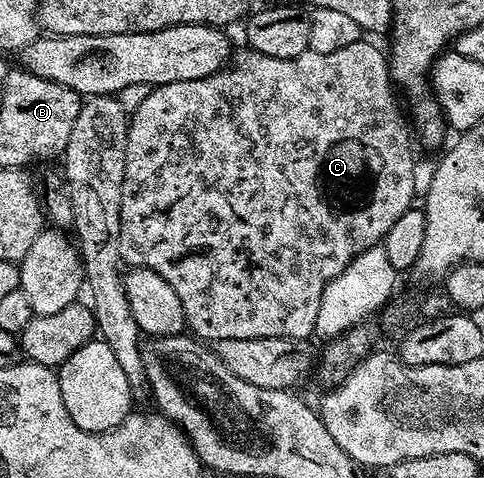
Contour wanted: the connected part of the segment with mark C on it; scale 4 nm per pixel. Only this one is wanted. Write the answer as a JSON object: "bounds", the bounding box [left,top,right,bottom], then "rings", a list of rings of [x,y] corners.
{"bounds":[120,39,416,343],"rings":[[[360,39],[356,43],[348,43],[348,47],[340,47],[340,51],[328,51],[327,53],[317,53],[315,49],[308,48],[292,59],[276,59],[246,47],[243,48],[244,51],[239,57],[237,54],[233,58],[229,67],[220,70],[219,73],[213,73],[204,79],[188,79],[187,81],[153,86],[147,92],[144,103],[140,103],[140,107],[136,107],[136,111],[129,114],[126,127],[126,166],[124,167],[122,206],[120,207],[120,255],[127,266],[156,271],[156,275],[160,275],[170,284],[172,291],[176,291],[176,295],[184,307],[186,324],[189,332],[195,338],[206,343],[213,343],[220,339],[309,338],[316,327],[316,314],[320,311],[320,299],[324,295],[324,287],[328,287],[328,283],[332,283],[332,279],[336,279],[336,275],[340,275],[340,271],[344,271],[344,267],[348,267],[348,263],[352,263],[352,259],[356,259],[364,251],[371,249],[373,245],[381,245],[388,235],[388,227],[392,227],[392,223],[396,223],[396,219],[400,219],[400,215],[404,215],[404,211],[408,211],[415,204],[414,167],[416,156],[414,157],[414,149],[410,146],[412,129],[408,124],[407,114],[398,106],[398,101],[394,98],[396,86],[390,76],[390,63],[387,54],[383,50],[381,53],[372,42],[366,40],[370,39]]]}

